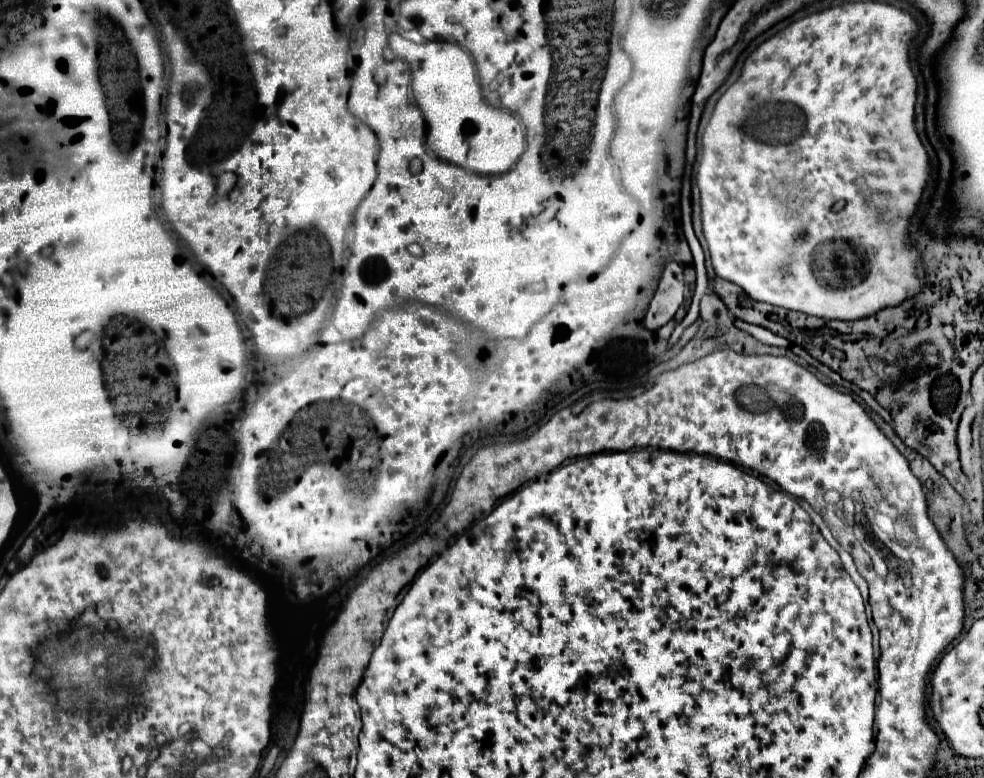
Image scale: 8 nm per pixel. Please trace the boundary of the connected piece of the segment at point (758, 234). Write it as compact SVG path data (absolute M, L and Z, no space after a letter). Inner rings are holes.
M852 2L828 8L824 12L806 16L764 44L760 44L744 62L742 76L734 82L724 96L716 102L712 118L702 136L702 162L698 166L698 188L702 198L702 228L708 240L710 258L716 274L724 280L732 280L750 298L776 304L788 310L798 310L804 314L820 316L820 318L838 318L838 320L860 320L872 316L880 308L896 306L904 302L908 296L914 296L924 284L924 270L916 264L918 252L906 244L906 230L910 224L910 216L916 210L916 204L922 196L926 178L928 178L928 154L916 134L914 128L914 102L916 102L916 80L908 64L908 46L912 36L918 32L914 18L894 6L880 2ZM824 240L852 240L854 244L866 250L870 260L870 274L850 290L842 288L826 288L812 274L812 252Z

